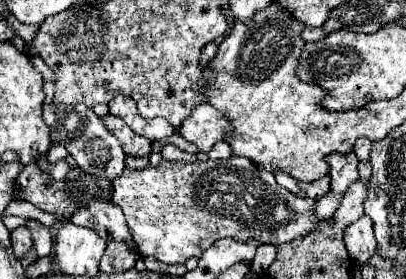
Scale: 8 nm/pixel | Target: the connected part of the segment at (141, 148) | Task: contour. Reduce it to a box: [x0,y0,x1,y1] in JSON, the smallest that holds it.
[103,115,151,157]

